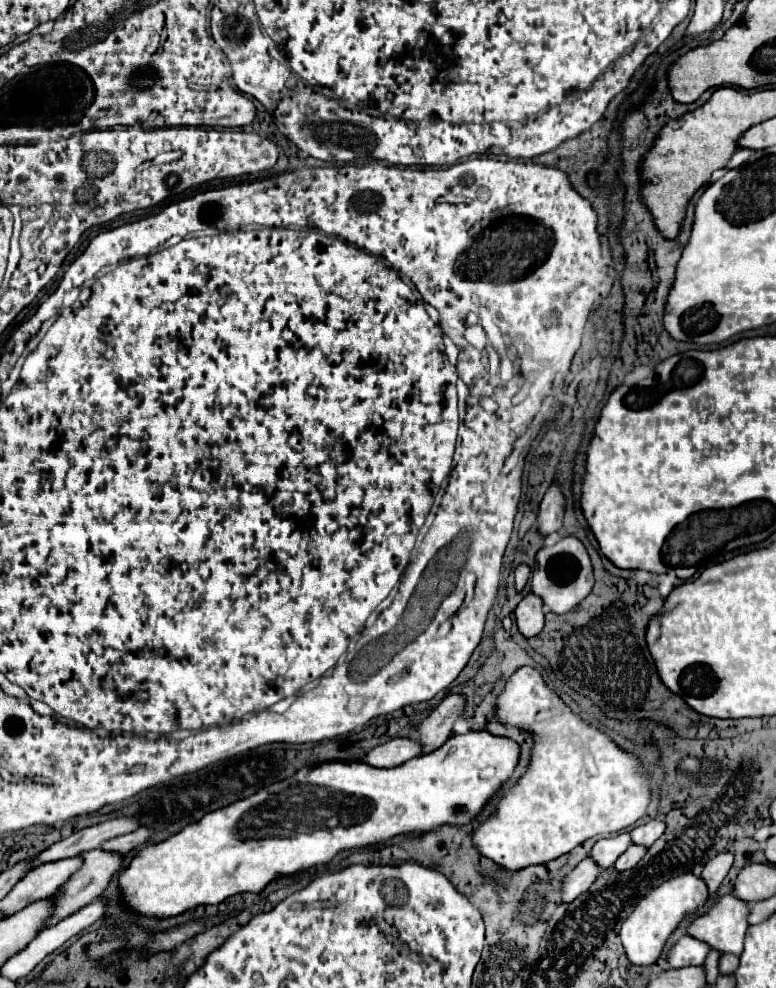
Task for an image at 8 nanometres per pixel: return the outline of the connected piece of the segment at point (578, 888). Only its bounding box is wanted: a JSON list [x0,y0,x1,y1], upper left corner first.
[561,859,599,903]

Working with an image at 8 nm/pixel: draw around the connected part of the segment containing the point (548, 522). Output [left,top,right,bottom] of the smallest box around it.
[537,485,565,537]

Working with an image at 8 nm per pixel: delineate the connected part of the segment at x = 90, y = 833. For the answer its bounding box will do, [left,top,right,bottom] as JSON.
[27,819,139,871]

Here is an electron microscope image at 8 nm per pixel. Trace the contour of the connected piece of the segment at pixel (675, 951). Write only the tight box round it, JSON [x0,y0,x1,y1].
[667,935,711,969]

